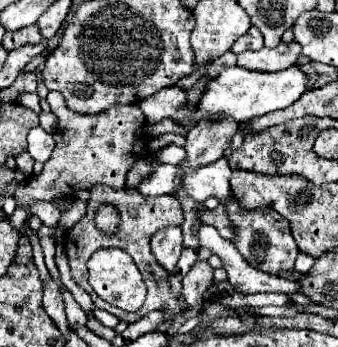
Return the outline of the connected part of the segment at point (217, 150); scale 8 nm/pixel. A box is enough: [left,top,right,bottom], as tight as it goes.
[179,120,237,176]

